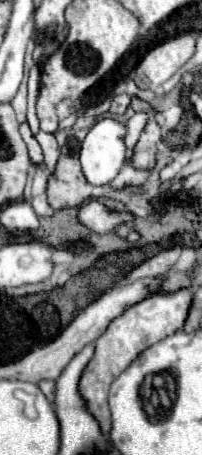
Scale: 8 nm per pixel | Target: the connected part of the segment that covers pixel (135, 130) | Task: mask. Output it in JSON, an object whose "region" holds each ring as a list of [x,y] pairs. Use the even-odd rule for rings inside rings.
{"region":[[[136,112],[130,120],[128,120],[128,134],[126,134],[126,146],[128,146],[128,158],[132,156],[132,148],[134,148],[134,144],[138,142],[138,136],[140,136],[140,132],[144,130],[144,126],[146,126],[146,122],[150,120],[150,114],[148,112]]]}

